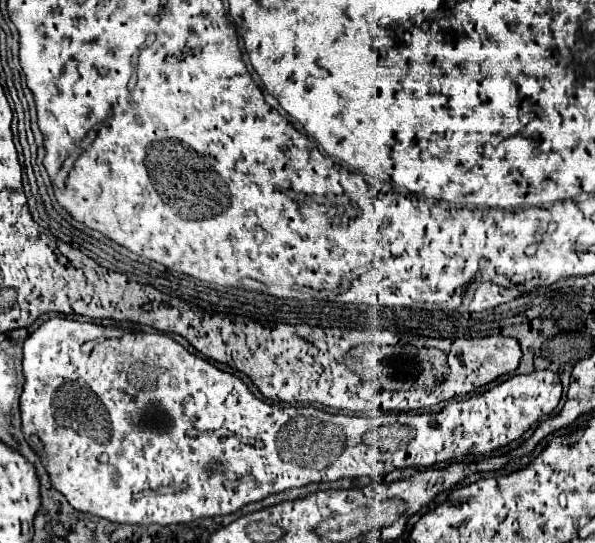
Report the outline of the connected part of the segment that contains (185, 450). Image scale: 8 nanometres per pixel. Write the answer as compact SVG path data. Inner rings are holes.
M51 317L47 319L37 331L33 331L25 343L23 343L23 377L25 377L25 385L23 385L23 392L20 396L20 413L21 413L21 426L22 433L27 439L27 443L31 445L31 448L37 453L40 459L43 459L43 463L47 465L49 469L49 477L51 477L51 483L53 487L65 495L65 499L69 501L69 505L81 513L91 513L91 515L97 515L97 517L103 517L111 523L127 523L127 525L171 525L171 523L191 523L191 521L197 521L197 519L203 519L203 517L219 517L219 515L229 515L229 513L235 513L239 511L241 507L245 507L247 503L255 503L255 501L261 501L273 493L283 493L283 491L289 491L289 489L297 489L297 487L305 487L309 483L327 483L327 481L337 481L337 479L345 479L345 477L363 477L363 475L369 475L369 477L379 477L379 475L387 475L395 469L405 469L405 467L433 467L435 463L443 463L443 461L453 461L453 459L465 459L465 457L477 457L477 455L487 455L495 449L501 449L501 447L507 447L509 443L521 439L541 417L549 415L559 399L561 399L561 381L559 381L559 375L553 373L553 371L533 371L529 375L515 375L515 377L509 377L507 381L499 383L497 387L485 391L483 395L473 395L471 399L465 399L465 401L453 401L453 403L447 403L439 413L425 413L425 415L409 415L409 413L389 413L389 415L381 415L381 417L349 417L349 415L331 415L331 413L325 413L325 411L319 411L315 407L283 407L283 405L275 405L275 409L257 399L253 395L253 391L233 373L227 373L227 371L221 371L217 369L213 363L209 363L207 359L203 357L197 357L193 353L189 353L185 347L181 347L177 341L173 341L171 337L163 335L163 333L143 333L143 331L133 331L133 329L121 329L121 327L103 327L103 325L95 325L95 323L81 323L81 321L73 321L73 319L65 319L65 317ZM403 425L411 429L411 439L403 445Z

